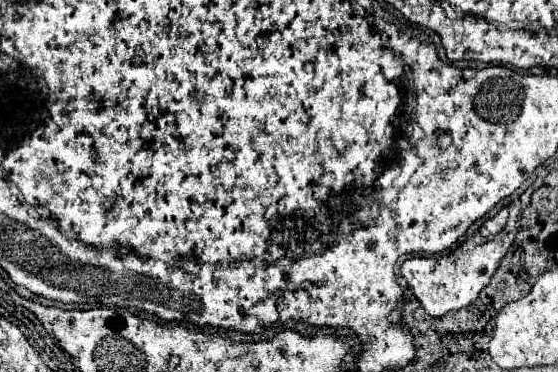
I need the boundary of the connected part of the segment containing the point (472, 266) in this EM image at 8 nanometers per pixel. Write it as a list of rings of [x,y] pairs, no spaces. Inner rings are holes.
[[[529,190],[525,194],[521,194],[517,200],[513,200],[509,206],[501,208],[493,218],[487,218],[477,232],[479,236],[469,238],[467,242],[463,242],[457,248],[459,254],[451,252],[449,256],[445,254],[445,256],[437,256],[437,258],[421,256],[421,258],[409,258],[403,262],[401,274],[409,282],[409,286],[413,288],[413,294],[417,296],[417,300],[421,302],[421,306],[427,310],[429,316],[441,318],[447,312],[461,310],[477,300],[479,292],[489,284],[501,258],[507,254],[509,246],[513,244],[515,236],[511,236],[511,234],[515,230],[518,232],[521,228],[520,219],[525,204],[529,200],[527,194],[529,194]],[[511,221],[513,221],[513,228],[509,228]]]

